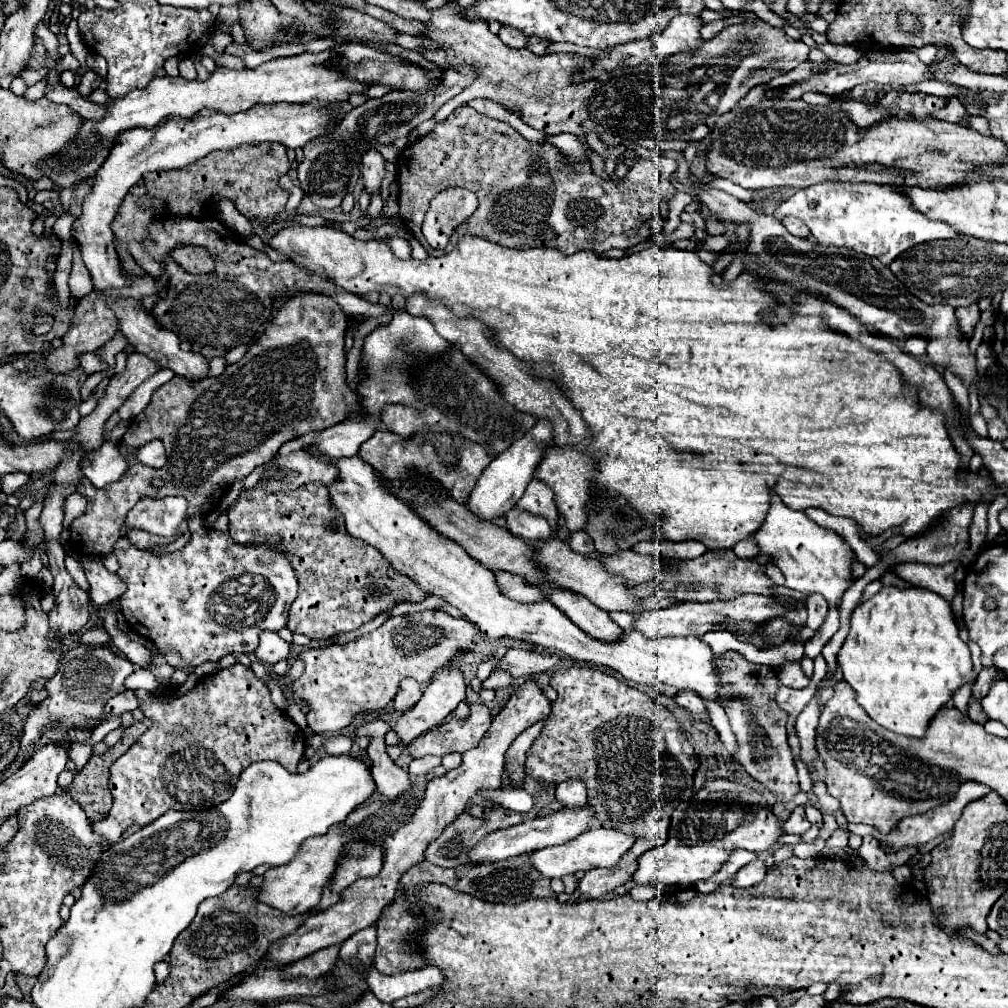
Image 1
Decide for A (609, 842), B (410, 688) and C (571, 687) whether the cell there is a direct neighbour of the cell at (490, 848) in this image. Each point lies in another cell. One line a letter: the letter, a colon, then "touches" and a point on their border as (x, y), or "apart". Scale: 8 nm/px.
A: touches (564, 841)
B: apart
C: touches (594, 810)

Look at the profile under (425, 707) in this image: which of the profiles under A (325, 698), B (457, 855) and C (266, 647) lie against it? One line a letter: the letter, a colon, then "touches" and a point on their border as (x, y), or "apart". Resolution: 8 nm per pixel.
A: touches (436, 671)
B: apart
C: apart

